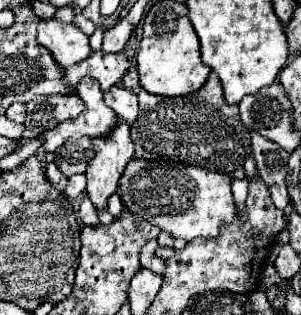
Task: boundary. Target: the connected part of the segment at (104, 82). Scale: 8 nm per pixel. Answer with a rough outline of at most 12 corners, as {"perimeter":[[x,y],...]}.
{"perimeter":[[132,33],[122,53],[92,53],[68,67],[66,83],[88,75],[108,91],[128,71],[136,55]]}

